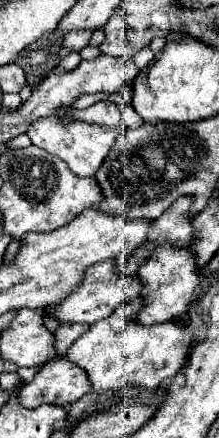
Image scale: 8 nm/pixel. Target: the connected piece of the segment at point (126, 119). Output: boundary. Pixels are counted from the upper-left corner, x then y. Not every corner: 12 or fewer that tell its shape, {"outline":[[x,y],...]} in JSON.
{"outline":[[121,103],[123,127],[143,125],[133,105]]}

